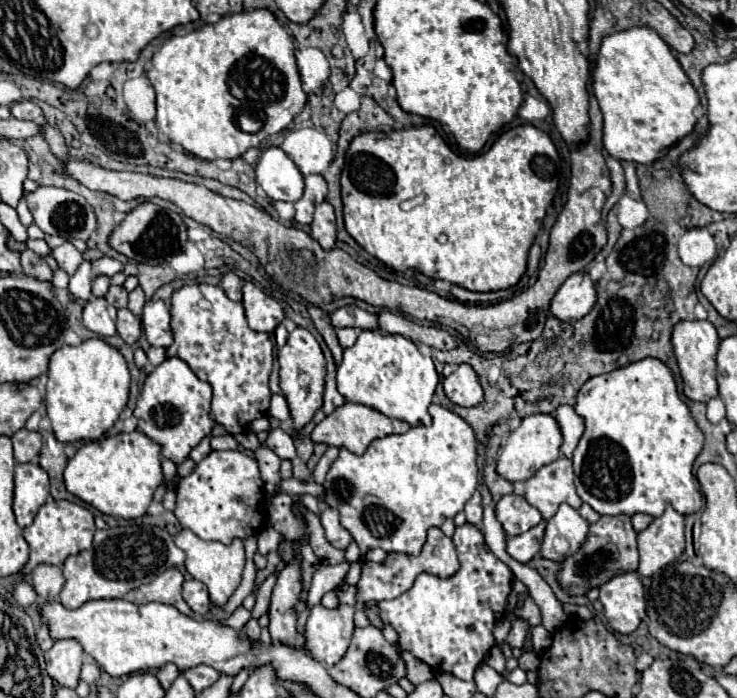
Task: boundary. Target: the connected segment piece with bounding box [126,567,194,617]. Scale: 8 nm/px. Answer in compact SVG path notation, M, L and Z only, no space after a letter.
M172 567L172 569L166 569L162 575L154 577L150 583L132 589L126 595L126 599L130 599L132 603L158 601L158 603L176 607L180 613L184 613L188 617L194 617L194 613L190 611L186 601L182 599L182 593L180 593L182 591L182 581L184 581L182 573L176 567Z

